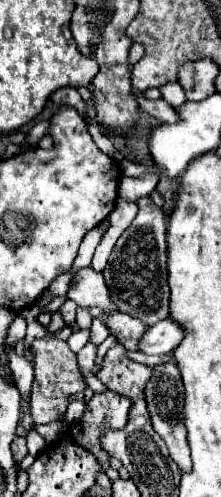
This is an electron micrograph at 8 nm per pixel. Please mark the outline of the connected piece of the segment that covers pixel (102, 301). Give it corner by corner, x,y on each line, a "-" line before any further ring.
91,266
81,268
73,274
71,290
67,290
67,298
73,300
77,306
85,306
85,308
99,306
103,314
115,312
115,304
105,286
103,274
95,272

